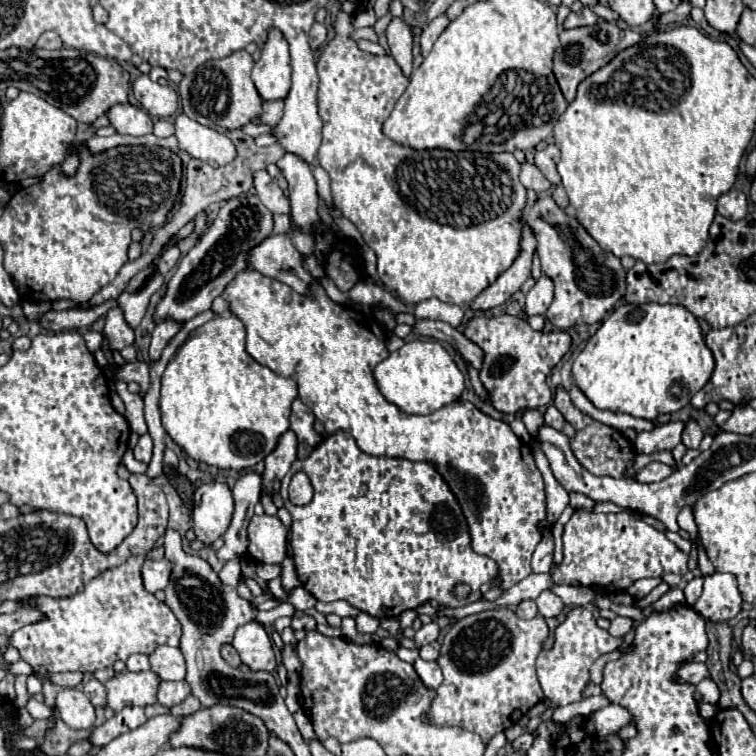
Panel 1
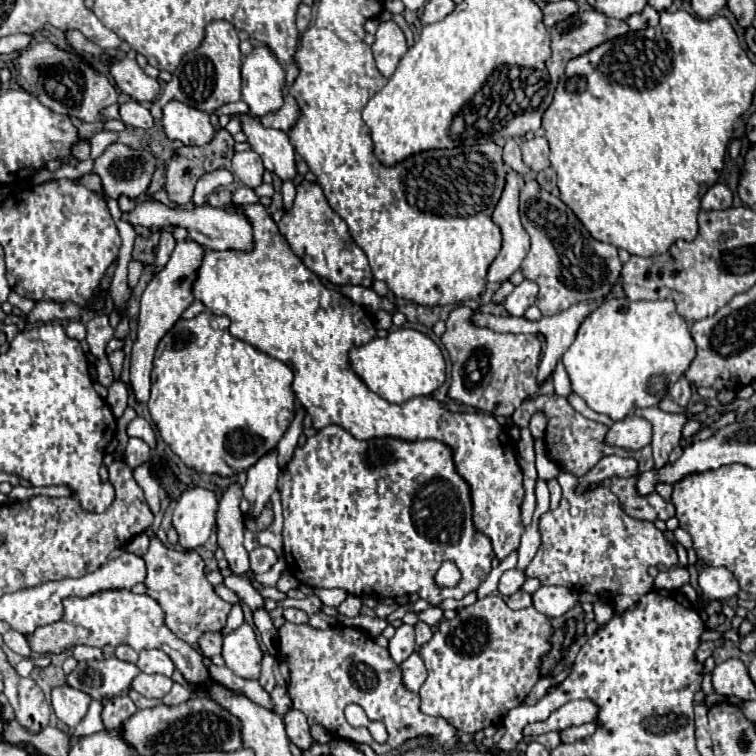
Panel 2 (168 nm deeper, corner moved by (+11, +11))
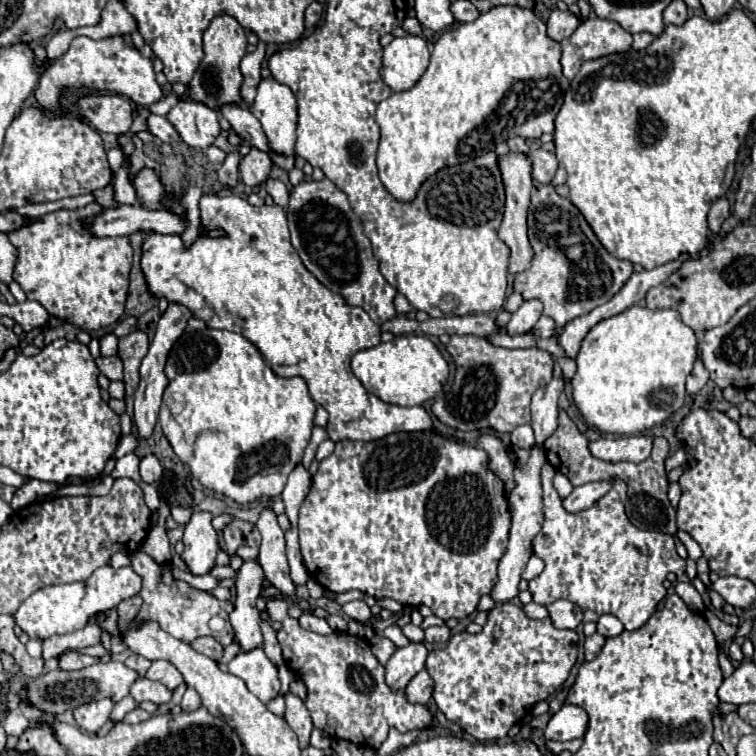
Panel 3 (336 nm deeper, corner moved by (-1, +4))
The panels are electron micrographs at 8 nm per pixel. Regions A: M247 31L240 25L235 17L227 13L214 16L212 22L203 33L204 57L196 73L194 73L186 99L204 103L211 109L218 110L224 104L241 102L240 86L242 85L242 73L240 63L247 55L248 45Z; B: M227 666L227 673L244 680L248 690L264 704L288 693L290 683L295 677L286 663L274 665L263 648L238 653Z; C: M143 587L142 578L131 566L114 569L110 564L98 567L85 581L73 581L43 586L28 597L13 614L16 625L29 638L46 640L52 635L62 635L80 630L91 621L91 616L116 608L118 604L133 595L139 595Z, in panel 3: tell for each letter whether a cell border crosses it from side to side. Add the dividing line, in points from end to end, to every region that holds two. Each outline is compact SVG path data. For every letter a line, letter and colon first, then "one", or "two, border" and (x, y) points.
A: one
B: two, border (277, 666), (280, 684), (279, 692), (281, 695)
C: one

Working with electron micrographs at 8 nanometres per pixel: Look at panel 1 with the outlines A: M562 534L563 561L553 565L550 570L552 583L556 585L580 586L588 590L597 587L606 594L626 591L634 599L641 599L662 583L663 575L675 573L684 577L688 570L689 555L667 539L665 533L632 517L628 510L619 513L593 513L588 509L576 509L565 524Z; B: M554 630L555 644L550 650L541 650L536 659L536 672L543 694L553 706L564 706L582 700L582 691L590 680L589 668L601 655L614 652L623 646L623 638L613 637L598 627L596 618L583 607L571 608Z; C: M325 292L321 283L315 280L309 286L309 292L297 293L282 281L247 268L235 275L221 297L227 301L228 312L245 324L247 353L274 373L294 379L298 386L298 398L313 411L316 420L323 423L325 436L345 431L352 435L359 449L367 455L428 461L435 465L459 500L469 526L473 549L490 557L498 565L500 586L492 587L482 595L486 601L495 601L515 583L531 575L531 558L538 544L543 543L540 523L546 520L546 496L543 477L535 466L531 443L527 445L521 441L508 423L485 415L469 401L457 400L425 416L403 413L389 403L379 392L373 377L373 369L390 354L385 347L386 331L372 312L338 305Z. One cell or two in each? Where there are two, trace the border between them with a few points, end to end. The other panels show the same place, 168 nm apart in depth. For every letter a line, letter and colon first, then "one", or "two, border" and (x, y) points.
A: two, border (660, 578), (645, 576), (638, 579), (626, 591)
B: one
C: one

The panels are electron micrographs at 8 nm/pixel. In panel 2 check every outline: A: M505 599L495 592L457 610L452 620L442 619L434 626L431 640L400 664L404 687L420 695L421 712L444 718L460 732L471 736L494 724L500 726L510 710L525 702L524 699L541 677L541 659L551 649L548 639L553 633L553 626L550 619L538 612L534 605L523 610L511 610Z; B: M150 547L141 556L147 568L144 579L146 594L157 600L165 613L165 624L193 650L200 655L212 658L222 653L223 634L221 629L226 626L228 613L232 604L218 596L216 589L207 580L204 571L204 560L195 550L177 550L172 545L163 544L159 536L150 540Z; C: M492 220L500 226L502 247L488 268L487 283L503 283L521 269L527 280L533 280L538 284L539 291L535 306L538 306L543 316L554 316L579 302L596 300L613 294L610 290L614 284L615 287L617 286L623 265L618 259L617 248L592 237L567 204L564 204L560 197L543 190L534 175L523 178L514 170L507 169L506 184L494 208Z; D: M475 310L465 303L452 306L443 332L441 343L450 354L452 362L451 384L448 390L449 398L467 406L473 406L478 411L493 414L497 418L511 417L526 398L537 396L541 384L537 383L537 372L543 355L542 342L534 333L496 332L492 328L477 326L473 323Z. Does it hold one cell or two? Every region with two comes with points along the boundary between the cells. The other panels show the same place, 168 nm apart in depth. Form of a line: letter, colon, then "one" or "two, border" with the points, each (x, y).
A: two, border (418, 651), (426, 671), (425, 680), (419, 687), (418, 692)
B: two, border (220, 631), (207, 630), (197, 639), (202, 654)
C: two, border (524, 178), (518, 189), (518, 213), (530, 244), (521, 261), (521, 268)
D: one

